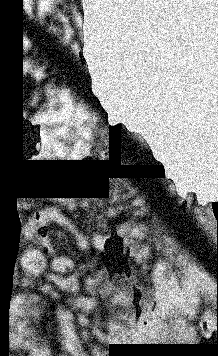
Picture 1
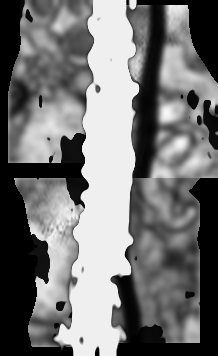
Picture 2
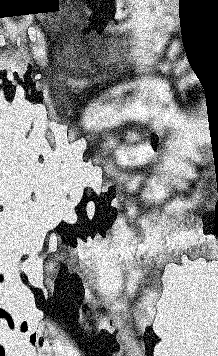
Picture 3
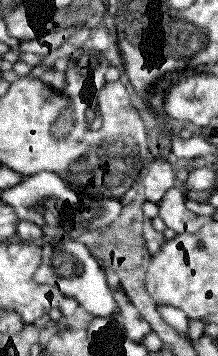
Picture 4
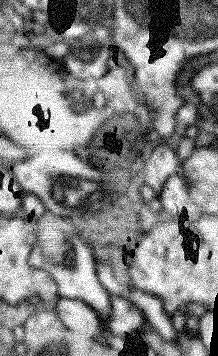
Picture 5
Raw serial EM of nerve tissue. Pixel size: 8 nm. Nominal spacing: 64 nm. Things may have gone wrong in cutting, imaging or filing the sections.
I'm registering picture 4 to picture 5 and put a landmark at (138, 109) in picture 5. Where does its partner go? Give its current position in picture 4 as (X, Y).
(135, 127)

